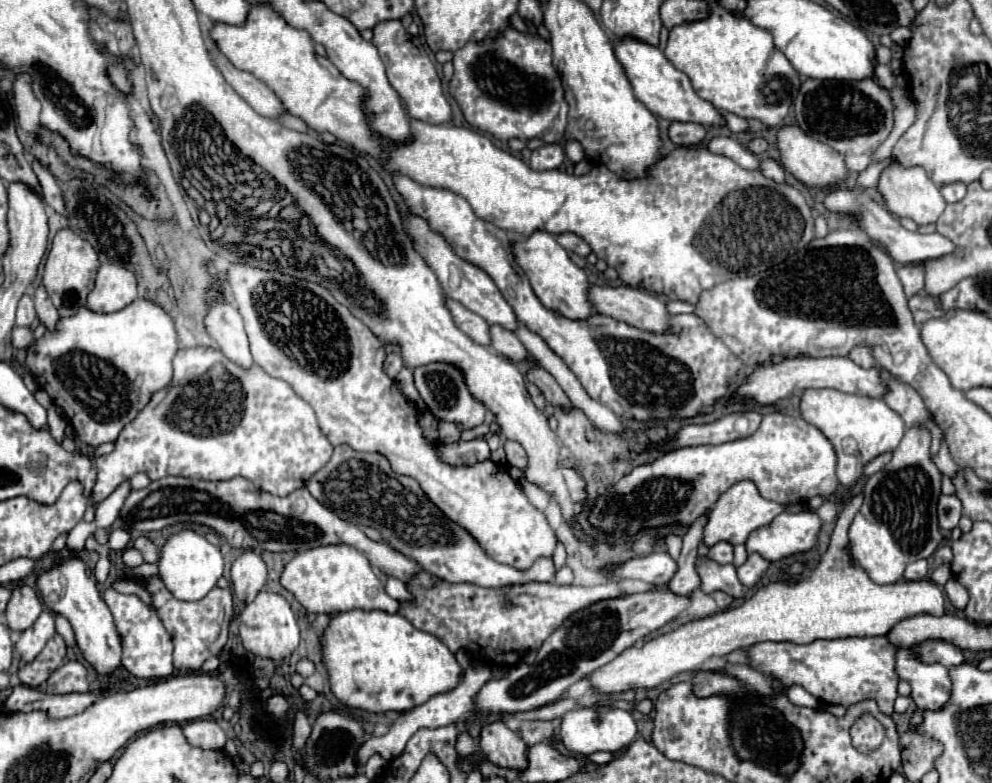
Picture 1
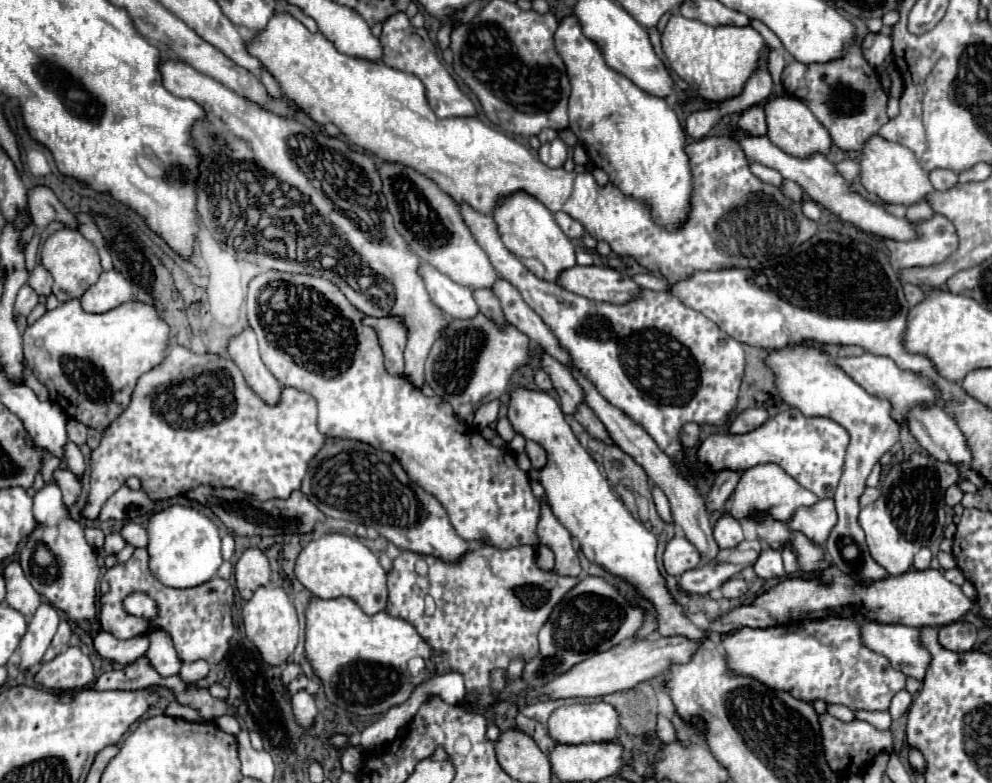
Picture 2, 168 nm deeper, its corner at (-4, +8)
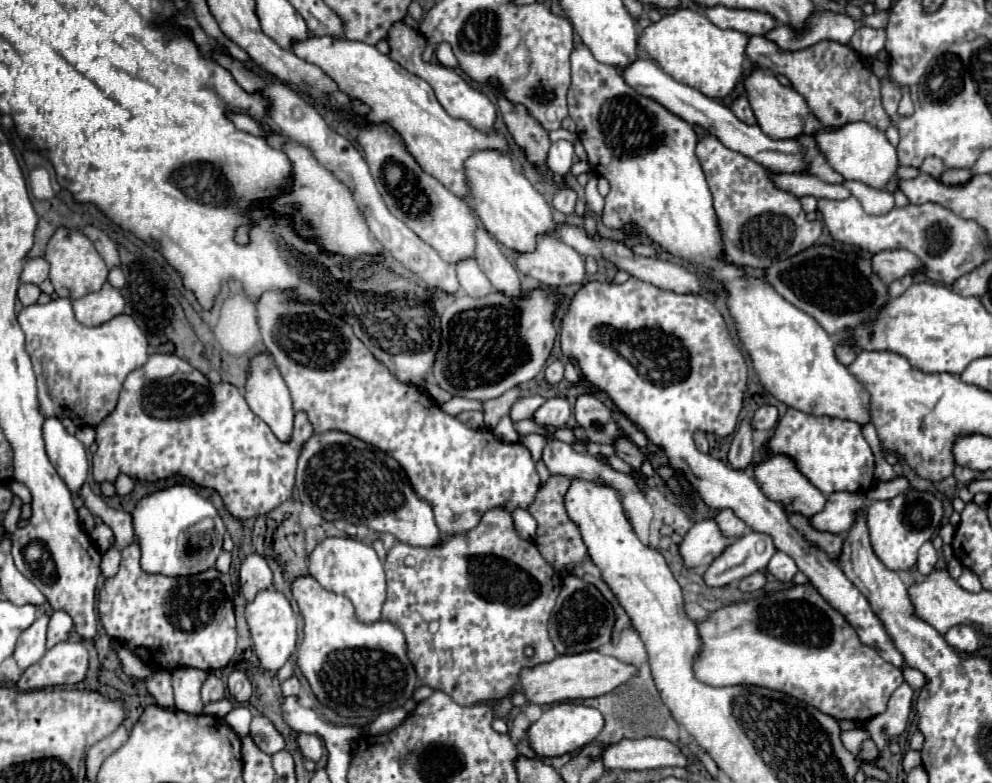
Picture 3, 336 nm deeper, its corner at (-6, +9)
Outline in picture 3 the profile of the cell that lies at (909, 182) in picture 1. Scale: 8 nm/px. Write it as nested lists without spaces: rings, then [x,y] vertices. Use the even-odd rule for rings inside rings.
[[[848,123],[836,131],[830,129],[822,129],[814,135],[814,139],[818,141],[820,151],[828,157],[830,165],[844,177],[844,179],[854,179],[854,181],[862,181],[866,185],[870,185],[872,189],[878,191],[888,191],[894,193],[898,191],[898,181],[900,177],[896,175],[900,161],[898,161],[898,151],[896,147],[886,139],[886,135],[868,125],[868,123]]]

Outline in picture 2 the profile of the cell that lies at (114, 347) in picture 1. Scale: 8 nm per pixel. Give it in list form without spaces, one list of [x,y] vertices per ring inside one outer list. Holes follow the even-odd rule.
[[[68,300],[68,302],[62,302],[62,304],[60,304],[58,308],[54,308],[54,310],[46,310],[46,314],[44,314],[42,318],[38,318],[34,324],[30,324],[30,326],[24,330],[24,356],[26,356],[28,368],[32,370],[32,374],[48,388],[50,402],[58,404],[58,406],[64,410],[64,414],[66,414],[68,418],[74,418],[74,420],[82,422],[84,426],[102,432],[102,430],[110,424],[110,420],[118,418],[118,416],[126,410],[126,406],[130,404],[130,396],[132,396],[132,390],[134,390],[134,386],[136,386],[136,380],[138,380],[144,372],[148,372],[148,370],[152,370],[154,366],[158,366],[158,364],[166,358],[168,332],[170,332],[170,328],[168,328],[168,324],[158,316],[156,308],[152,308],[152,306],[148,306],[148,304],[142,304],[142,302],[126,302],[126,304],[122,304],[122,306],[118,306],[118,308],[110,310],[110,312],[104,312],[104,314],[88,314],[88,312],[84,312],[84,310],[80,308],[80,300]]]

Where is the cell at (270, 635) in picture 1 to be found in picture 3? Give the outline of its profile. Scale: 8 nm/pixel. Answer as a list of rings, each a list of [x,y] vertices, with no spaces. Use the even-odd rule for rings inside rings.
[[[274,587],[264,589],[256,595],[252,603],[246,605],[246,621],[252,633],[254,641],[254,651],[266,671],[278,671],[292,655],[296,649],[296,639],[298,639],[298,619],[292,611],[290,601],[284,597],[284,593],[276,591]]]

